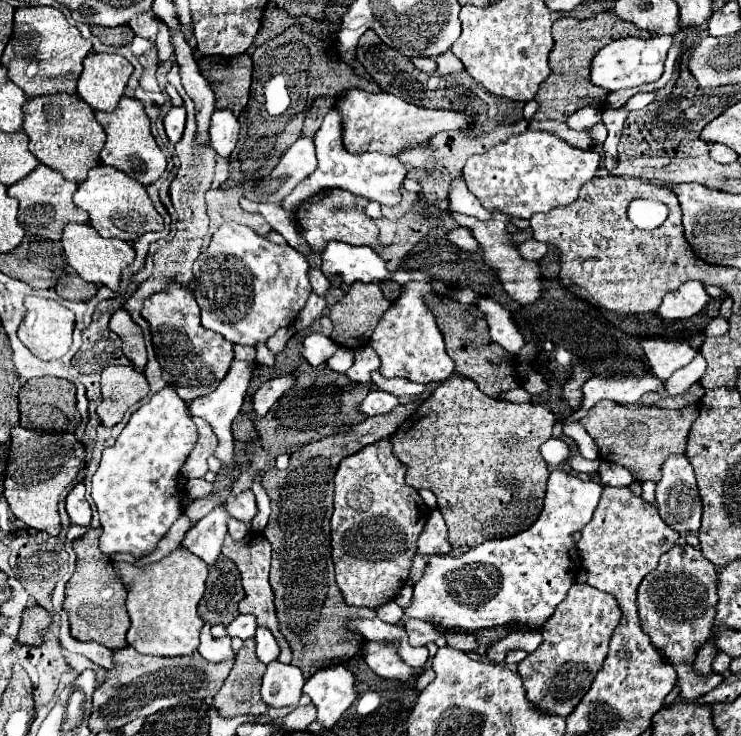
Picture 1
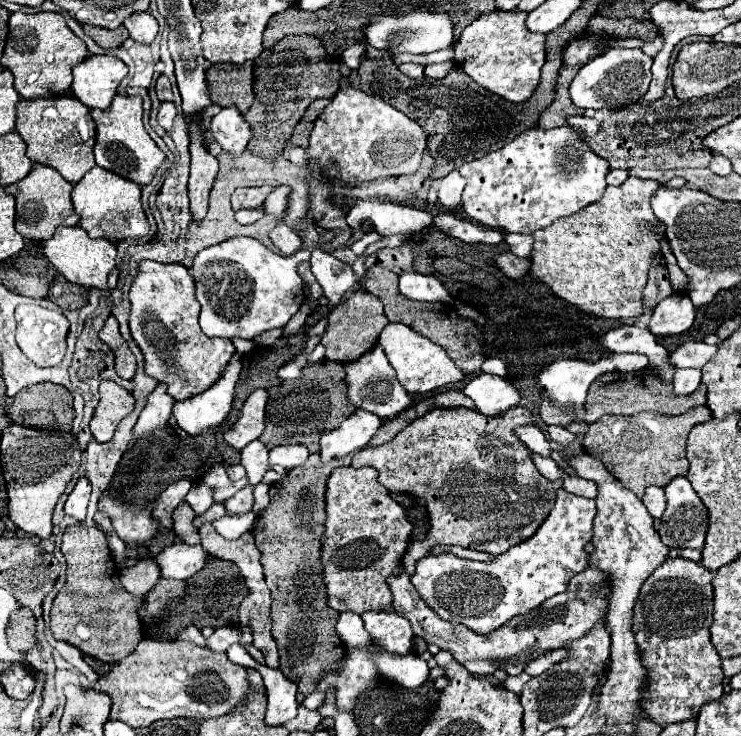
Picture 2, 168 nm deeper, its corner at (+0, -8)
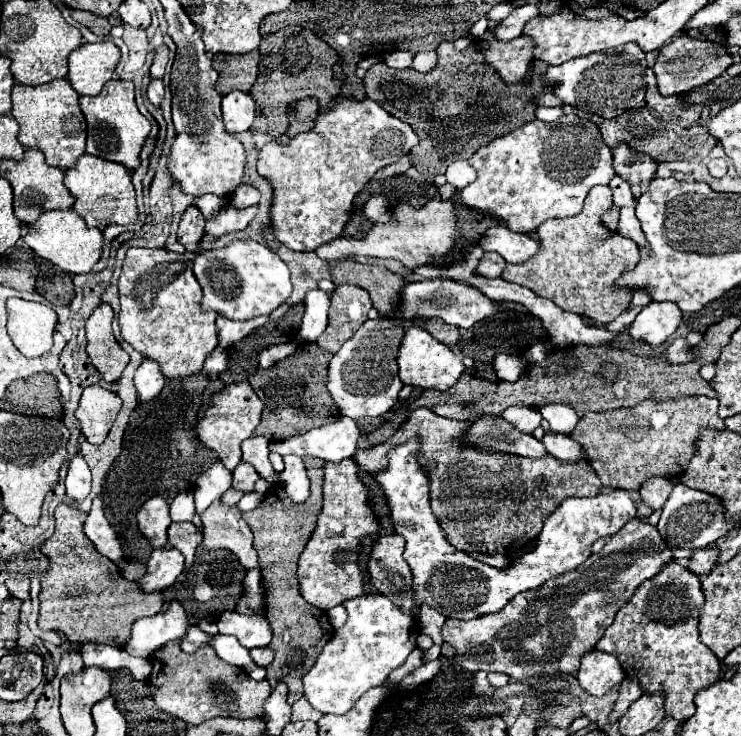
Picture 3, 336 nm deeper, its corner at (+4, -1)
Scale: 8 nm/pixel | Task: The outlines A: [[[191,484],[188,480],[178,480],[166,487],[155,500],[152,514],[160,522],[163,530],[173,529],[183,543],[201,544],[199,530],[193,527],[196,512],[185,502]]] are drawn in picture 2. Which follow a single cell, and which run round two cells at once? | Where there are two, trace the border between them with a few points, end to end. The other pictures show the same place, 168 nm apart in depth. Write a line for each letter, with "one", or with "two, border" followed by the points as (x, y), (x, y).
A: two, border (184, 502), (171, 513), (172, 528)

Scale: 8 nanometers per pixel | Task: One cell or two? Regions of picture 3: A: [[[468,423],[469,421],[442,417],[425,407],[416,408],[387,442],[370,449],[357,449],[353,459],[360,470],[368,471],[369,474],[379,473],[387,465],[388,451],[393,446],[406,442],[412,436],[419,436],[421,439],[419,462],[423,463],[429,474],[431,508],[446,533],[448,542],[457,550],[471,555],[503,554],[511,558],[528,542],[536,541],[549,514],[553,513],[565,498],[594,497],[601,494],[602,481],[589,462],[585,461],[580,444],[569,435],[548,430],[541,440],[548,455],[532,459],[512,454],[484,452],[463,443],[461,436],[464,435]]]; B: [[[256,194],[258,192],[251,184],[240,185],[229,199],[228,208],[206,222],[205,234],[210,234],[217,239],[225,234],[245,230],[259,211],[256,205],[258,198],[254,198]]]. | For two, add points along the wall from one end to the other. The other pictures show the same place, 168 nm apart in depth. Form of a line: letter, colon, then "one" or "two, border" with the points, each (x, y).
A: two, border (548, 454), (562, 461), (575, 462), (580, 459), (584, 460)
B: two, border (230, 205), (239, 208), (255, 205)

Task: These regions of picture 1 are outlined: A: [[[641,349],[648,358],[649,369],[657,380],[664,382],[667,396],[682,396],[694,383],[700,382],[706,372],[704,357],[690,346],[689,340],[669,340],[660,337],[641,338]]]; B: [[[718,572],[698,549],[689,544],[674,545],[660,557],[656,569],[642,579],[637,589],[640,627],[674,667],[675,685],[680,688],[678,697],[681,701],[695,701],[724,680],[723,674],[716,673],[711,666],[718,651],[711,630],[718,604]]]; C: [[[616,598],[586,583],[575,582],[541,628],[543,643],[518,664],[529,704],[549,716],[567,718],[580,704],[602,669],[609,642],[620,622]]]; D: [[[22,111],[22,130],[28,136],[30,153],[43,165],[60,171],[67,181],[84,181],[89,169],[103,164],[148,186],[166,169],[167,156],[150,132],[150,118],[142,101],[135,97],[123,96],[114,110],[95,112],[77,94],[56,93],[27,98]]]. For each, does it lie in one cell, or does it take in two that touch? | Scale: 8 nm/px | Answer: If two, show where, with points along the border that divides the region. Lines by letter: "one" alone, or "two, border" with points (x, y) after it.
A: two, border (698, 353), (680, 367), (663, 381)
B: two, border (712, 640), (707, 641), (698, 650), (692, 666), (702, 674), (706, 674), (711, 670)
C: one
D: two, border (95, 112), (95, 119), (104, 131), (104, 140), (99, 151), (101, 163)

